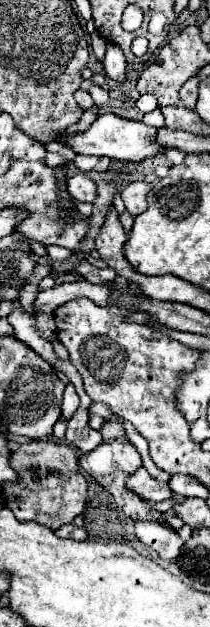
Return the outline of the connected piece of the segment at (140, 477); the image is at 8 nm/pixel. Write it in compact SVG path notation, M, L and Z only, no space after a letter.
M140 468L134 476L130 476L128 488L132 488L138 496L144 496L146 500L152 500L152 502L160 502L172 496L170 484L152 478L146 468Z

